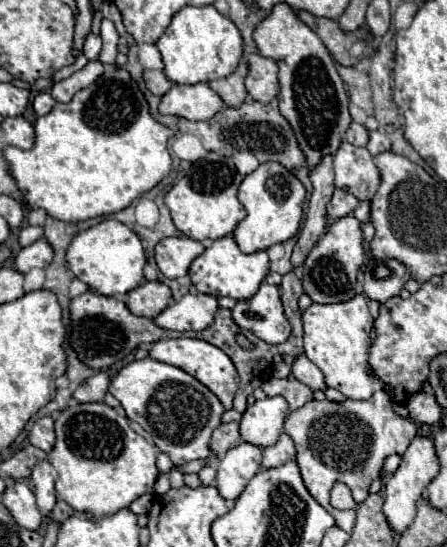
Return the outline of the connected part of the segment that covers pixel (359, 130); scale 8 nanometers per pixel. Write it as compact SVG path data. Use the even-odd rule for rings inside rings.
M352 122L348 126L348 130L346 130L346 140L350 144L354 144L354 146L366 146L366 142L368 142L368 130L362 124Z

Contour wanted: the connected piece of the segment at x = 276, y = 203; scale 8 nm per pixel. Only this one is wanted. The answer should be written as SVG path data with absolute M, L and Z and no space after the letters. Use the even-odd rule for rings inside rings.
M264 162L252 174L248 174L238 190L238 200L246 208L248 216L234 230L234 240L242 252L266 250L272 244L290 240L302 222L302 204L306 198L306 188L302 182L278 162Z

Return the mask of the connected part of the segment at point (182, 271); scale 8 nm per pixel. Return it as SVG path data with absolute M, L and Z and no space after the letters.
M186 236L162 238L156 246L156 264L166 278L186 276L192 260L202 254L204 244Z

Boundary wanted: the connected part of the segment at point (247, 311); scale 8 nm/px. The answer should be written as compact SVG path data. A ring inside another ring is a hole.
M262 282L260 290L250 300L236 302L232 316L242 330L252 330L268 344L280 344L290 336L290 324L282 310L278 286Z

